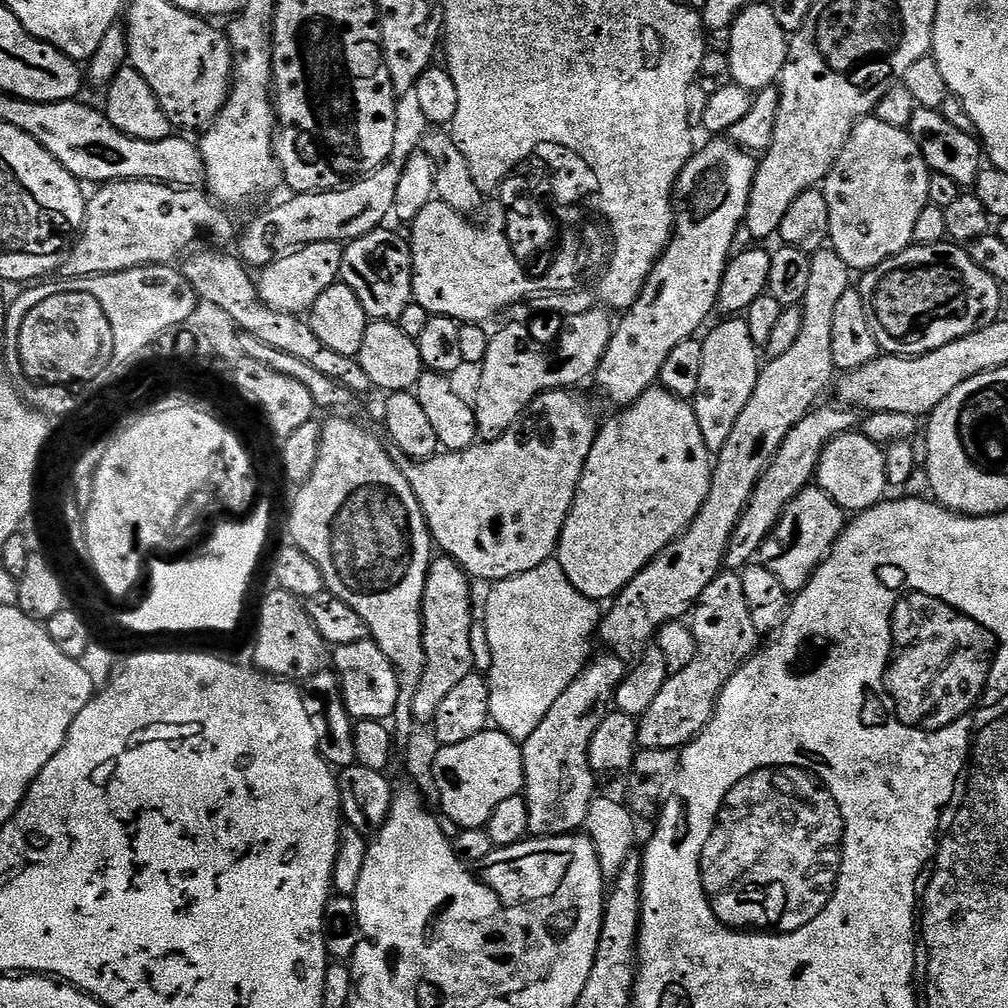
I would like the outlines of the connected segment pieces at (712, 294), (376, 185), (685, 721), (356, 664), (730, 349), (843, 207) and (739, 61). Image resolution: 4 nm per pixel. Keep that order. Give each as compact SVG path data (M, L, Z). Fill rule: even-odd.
M712 138L704 149L693 151L680 171L674 189L674 231L668 247L660 255L652 273L644 282L640 297L631 308L623 313L624 321L615 325L612 340L600 365L594 373L594 381L616 403L616 406L633 404L646 389L659 381L662 362L678 342L686 342L697 335L696 331L704 324L704 319L716 308L718 290L722 286L722 274L733 255L732 243L736 231L741 231L744 215L748 209L748 199L752 183L756 177L757 161L753 153L732 143L728 138Z
M389 162L380 169L376 169L371 175L365 176L349 186L328 192L297 193L290 197L292 199L260 215L247 228L240 238L238 255L247 267L262 270L271 265L273 261L289 257L298 249L305 248L314 242L334 241L342 244L349 240L356 240L358 237L364 237L367 233L381 227L386 222L385 218L391 215L399 181L399 167L395 163Z
M721 571L714 582L702 590L690 613L690 627L696 643L694 662L681 672L671 673L662 690L658 690L654 702L650 702L650 710L639 717L636 742L640 748L680 750L695 740L712 721L716 699L726 682L730 682L732 675L758 651L754 618L750 618L746 594L742 594L742 582L735 571Z
M370 638L341 644L332 656L334 671L340 681L340 693L344 695L344 705L348 707L353 721L389 719L388 715L400 704L402 685L396 667L382 654L382 650Z
M724 318L708 337L703 337L702 374L691 406L698 418L698 430L702 430L702 442L706 442L713 454L726 446L738 414L746 410L746 402L750 402L750 394L754 394L762 367L762 359L756 352L759 352L758 345L750 338L750 326L744 318Z
M875 114L858 121L822 185L826 206L830 210L830 244L842 258L842 262L848 264L849 269L873 268L910 247L918 214L922 214L922 210L930 202L930 180L928 167L922 158L922 150L918 150L918 142L914 142L907 128L889 126Z
M749 3L748 7L737 14L727 36L726 51L731 83L755 94L763 88L773 87L779 81L788 57L790 36L782 30L782 26L778 26L778 18L774 18L771 3Z

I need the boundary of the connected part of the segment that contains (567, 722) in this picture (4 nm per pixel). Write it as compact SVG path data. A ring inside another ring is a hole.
M603 654L585 664L574 682L558 694L558 702L546 710L546 718L538 722L538 730L523 741L524 791L528 804L528 831L533 837L567 836L583 829L587 811L597 795L597 773L588 761L590 738L608 715L616 685L626 675L623 656Z

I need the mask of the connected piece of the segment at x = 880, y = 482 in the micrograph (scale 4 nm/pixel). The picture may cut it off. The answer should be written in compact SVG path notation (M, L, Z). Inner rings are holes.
M858 430L844 432L830 441L822 450L816 467L815 483L845 513L859 514L867 508L873 508L885 499L890 485L887 478L887 458L881 445L870 442Z

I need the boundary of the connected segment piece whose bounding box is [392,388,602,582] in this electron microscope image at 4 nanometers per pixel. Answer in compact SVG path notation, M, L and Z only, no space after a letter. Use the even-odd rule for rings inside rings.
M553 388L551 392L544 392L541 396L534 397L528 408L515 422L501 434L497 440L477 442L464 452L441 451L431 456L428 460L411 460L405 452L392 452L392 460L402 470L406 482L410 482L410 490L414 490L414 498L418 498L420 509L424 515L424 521L428 523L428 532L432 536L435 547L445 556L451 556L469 577L487 582L505 580L518 574L526 574L526 570L534 570L542 566L546 561L553 559L556 546L560 543L560 531L566 522L568 512L572 509L572 503L576 497L576 488L586 466L586 458L590 458L590 450L596 441L596 433L600 430L601 417L596 417L596 408L580 393L580 390L566 388Z

